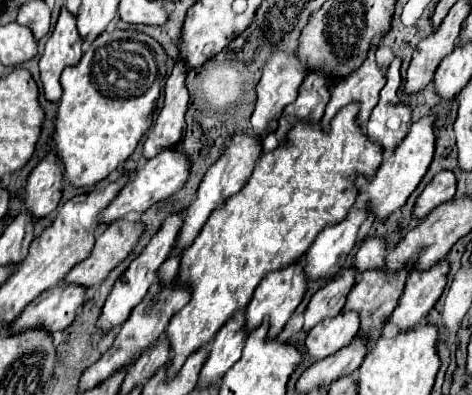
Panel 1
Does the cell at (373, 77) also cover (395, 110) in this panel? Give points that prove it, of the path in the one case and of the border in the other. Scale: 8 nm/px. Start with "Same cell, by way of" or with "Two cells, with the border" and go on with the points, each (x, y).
Two cells, with the border (365, 127), (373, 108), (375, 108), (379, 101), (381, 90), (386, 84), (386, 74)

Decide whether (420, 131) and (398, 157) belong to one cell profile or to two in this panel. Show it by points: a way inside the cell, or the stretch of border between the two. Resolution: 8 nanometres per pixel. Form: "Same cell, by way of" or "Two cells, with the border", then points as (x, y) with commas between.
Same cell, by way of (410, 144)

